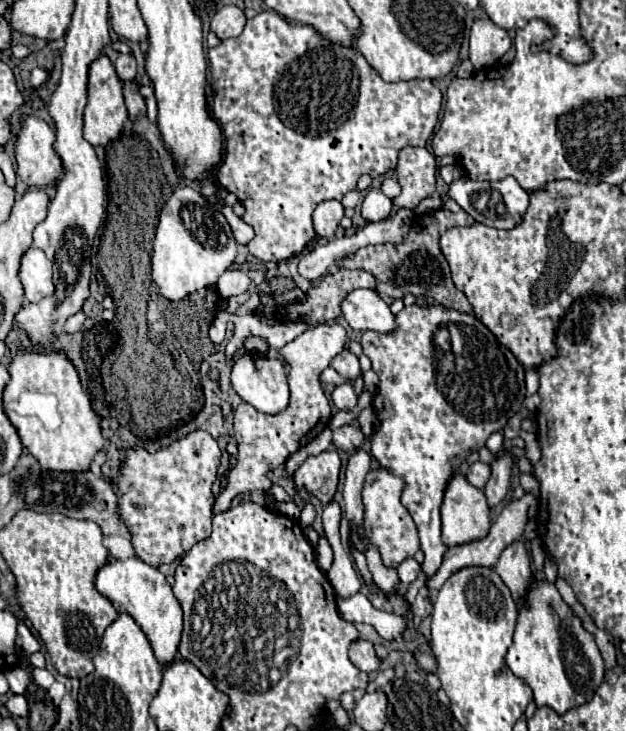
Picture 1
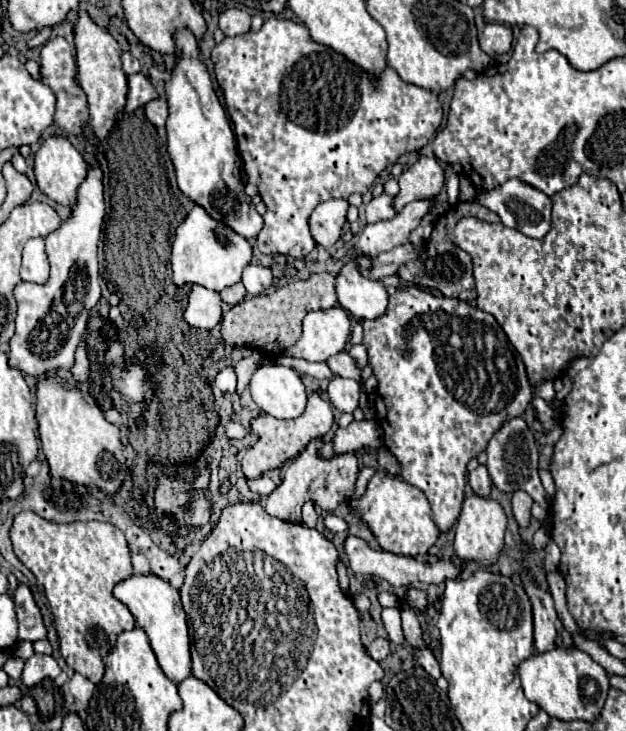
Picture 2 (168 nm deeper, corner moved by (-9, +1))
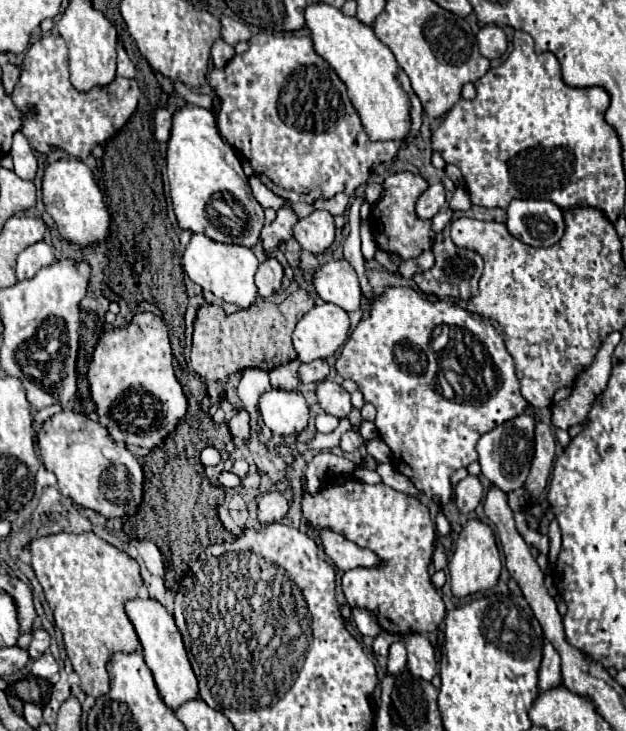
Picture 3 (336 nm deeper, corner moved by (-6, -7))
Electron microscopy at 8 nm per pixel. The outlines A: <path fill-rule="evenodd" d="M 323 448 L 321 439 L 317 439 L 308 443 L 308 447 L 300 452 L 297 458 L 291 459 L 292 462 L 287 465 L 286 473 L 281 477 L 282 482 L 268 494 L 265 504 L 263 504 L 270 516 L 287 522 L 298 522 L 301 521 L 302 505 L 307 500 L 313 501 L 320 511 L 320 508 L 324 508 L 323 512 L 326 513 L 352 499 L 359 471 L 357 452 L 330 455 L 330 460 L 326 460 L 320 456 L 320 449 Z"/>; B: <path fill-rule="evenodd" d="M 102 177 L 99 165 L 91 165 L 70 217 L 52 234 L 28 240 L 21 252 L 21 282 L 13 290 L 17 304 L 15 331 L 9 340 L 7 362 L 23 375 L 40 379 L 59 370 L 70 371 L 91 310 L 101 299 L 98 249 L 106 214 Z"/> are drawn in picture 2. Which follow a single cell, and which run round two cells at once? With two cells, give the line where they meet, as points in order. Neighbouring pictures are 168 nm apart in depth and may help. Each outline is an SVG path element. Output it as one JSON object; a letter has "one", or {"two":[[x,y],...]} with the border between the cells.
{"A":"one","B":{"two":[[45,237],[44,251],[49,269],[47,279],[42,283],[21,281]]}}

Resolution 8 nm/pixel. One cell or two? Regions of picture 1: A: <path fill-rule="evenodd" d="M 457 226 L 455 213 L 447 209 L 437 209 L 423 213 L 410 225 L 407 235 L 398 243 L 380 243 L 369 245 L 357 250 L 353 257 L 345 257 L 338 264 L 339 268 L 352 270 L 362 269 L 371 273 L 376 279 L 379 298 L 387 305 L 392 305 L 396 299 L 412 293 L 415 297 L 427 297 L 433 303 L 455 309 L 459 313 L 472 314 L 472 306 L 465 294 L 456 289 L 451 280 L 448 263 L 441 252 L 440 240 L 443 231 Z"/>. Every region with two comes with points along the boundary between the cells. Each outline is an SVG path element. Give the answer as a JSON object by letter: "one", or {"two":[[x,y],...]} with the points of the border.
{"A":"one"}

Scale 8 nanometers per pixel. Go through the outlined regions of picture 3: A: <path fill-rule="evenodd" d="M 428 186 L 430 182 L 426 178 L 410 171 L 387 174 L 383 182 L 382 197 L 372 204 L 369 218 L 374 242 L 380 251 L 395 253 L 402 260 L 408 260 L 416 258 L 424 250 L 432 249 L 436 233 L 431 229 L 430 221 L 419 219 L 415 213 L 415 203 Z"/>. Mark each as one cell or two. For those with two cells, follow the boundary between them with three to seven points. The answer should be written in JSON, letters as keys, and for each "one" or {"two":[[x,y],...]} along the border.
{"A":"one"}

